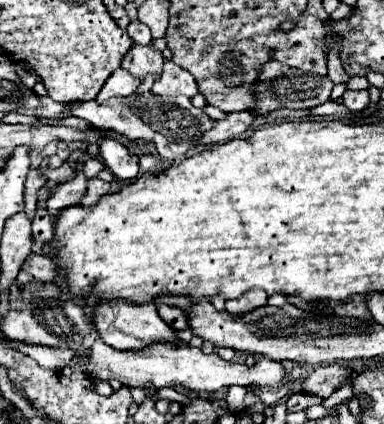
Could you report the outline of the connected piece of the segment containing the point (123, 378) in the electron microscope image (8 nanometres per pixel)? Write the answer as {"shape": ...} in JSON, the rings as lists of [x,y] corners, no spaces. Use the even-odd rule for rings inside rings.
{"shape":[[[97,339],[89,351],[87,371],[97,379],[117,379],[125,387],[147,387],[155,385],[163,387],[187,387],[191,391],[217,391],[229,385],[243,387],[279,387],[285,379],[285,369],[281,363],[271,359],[259,359],[255,367],[247,367],[241,363],[231,363],[221,359],[217,353],[205,355],[201,349],[191,347],[189,343],[151,343],[147,349],[137,351],[117,351]]]}

